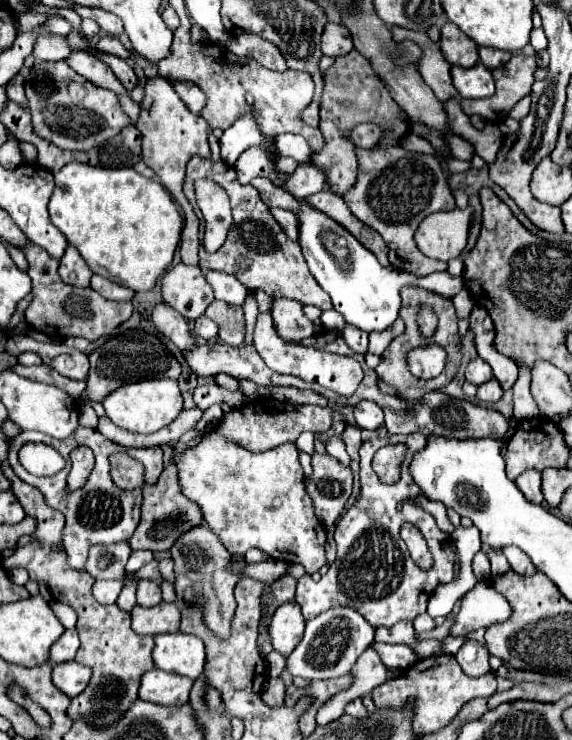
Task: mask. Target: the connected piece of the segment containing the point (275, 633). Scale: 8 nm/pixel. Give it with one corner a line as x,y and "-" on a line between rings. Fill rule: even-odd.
297,602
279,606
273,612
273,618
269,624
269,636
271,636
273,648
287,658
291,650
301,642
303,626
305,626
305,620
301,616

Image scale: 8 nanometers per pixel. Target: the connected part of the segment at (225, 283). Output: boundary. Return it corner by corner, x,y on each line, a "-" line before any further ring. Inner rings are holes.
207,272
205,274
207,282
211,284
215,298
231,304
231,306
243,306
247,298
247,288
231,274
221,274
221,272

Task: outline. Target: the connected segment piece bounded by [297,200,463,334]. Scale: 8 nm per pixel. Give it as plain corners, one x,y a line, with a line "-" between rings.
301,200
299,218
299,244
303,248
303,256
309,264
311,274
319,282
319,286
331,296
333,308
343,314
347,324
357,326
363,332
383,332
393,326
399,318
401,308
401,288
417,286
435,290
441,296
453,298
461,286
461,278
453,278
445,272
433,272
427,276
417,276
405,270
397,270
393,266
383,268
373,252
369,252
357,238
353,238
341,224
331,220
329,216
313,210
309,204

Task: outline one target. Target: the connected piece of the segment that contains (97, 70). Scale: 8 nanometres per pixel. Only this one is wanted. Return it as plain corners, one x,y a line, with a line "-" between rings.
73,52
67,60
65,60
75,72
79,72
83,78
87,78
89,82
101,86
101,88
109,88
115,94
123,94
125,88
123,84
115,78
115,74
111,72
111,68
103,62
99,62
95,56
91,56
89,52

